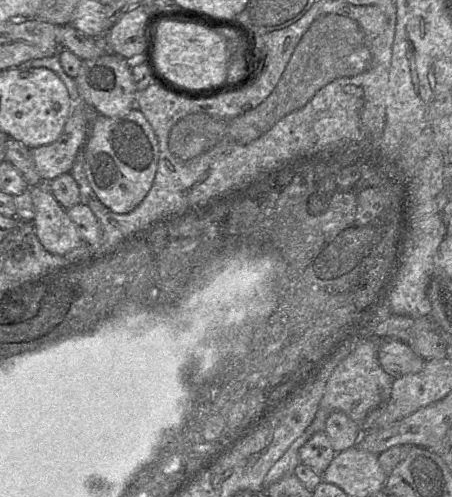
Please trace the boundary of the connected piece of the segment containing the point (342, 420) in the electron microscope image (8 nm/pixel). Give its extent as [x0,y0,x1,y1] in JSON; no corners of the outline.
[325,411,361,454]

